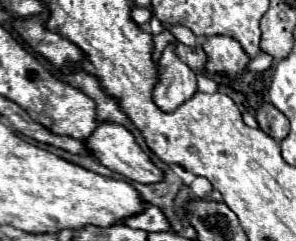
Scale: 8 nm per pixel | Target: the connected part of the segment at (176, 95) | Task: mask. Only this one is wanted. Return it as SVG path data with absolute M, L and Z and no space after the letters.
M169 45L159 61L159 79L153 87L153 103L165 111L175 111L197 91L195 71L191 71L175 55L175 45Z

